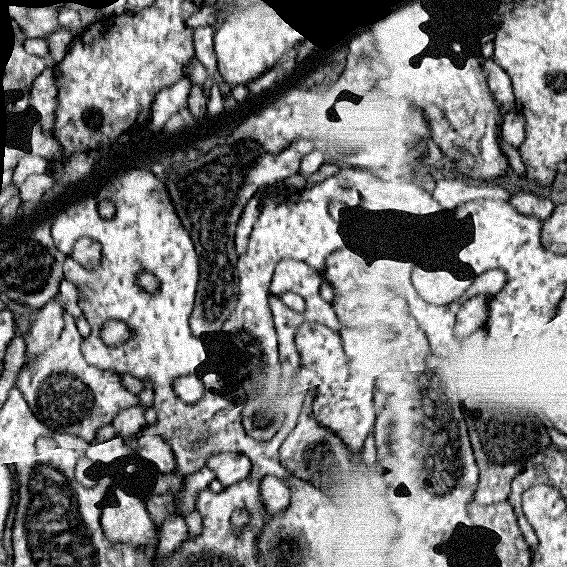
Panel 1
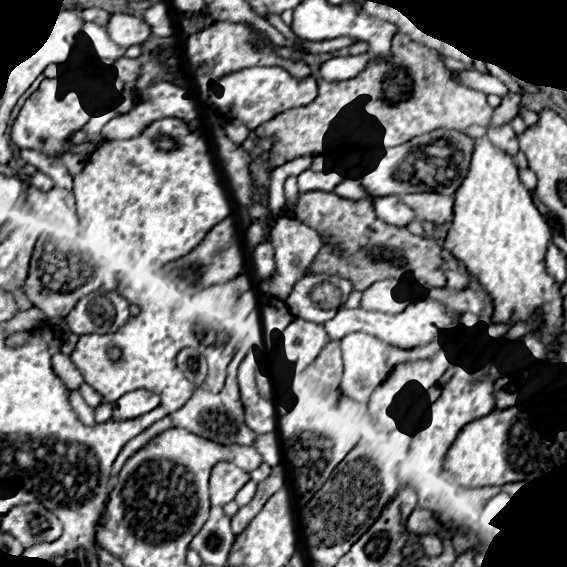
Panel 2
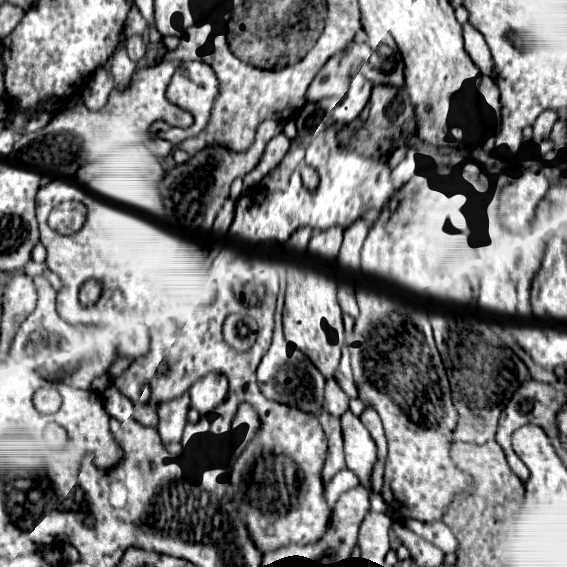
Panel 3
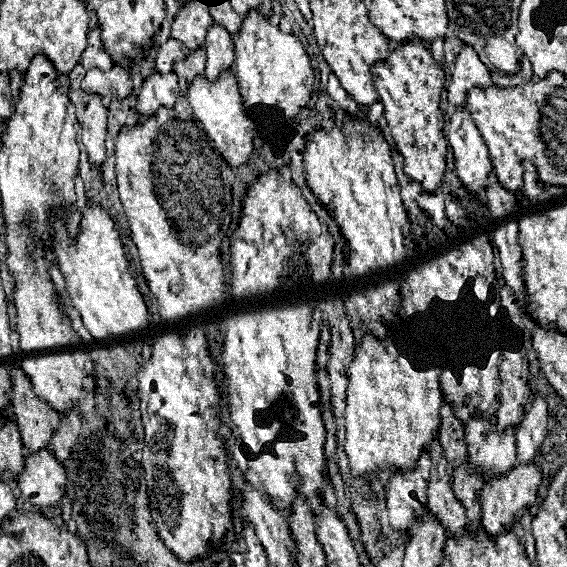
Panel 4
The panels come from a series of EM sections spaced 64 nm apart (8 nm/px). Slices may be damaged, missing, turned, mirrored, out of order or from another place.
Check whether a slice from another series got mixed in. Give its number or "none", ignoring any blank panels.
4

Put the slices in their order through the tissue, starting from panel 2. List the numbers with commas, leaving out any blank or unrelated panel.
2, 3, 1

